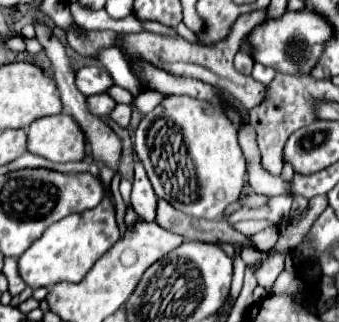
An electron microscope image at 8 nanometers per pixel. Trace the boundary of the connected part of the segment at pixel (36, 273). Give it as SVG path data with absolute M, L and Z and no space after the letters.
M103 168L103 200L99 202L99 206L85 212L69 214L65 220L59 220L57 224L49 226L43 236L35 240L25 254L19 256L19 274L27 286L49 288L59 282L81 282L89 268L119 240L119 228L115 224L115 206L111 200L111 178L113 172L109 172L109 168Z

